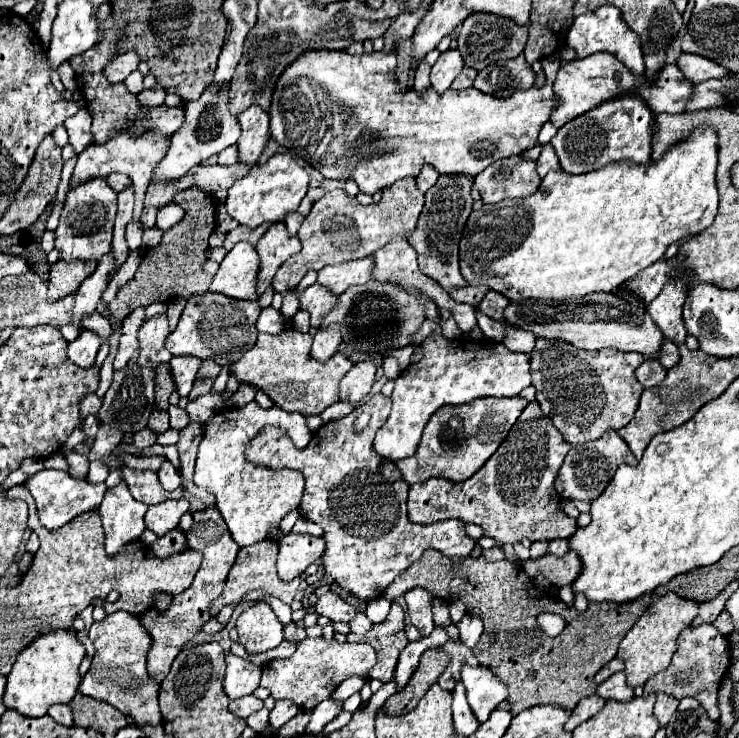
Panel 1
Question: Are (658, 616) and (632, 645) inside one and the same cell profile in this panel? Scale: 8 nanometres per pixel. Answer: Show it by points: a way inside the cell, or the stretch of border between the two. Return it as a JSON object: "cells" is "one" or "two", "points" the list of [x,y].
{"cells":"one","points":[[647,631]]}

